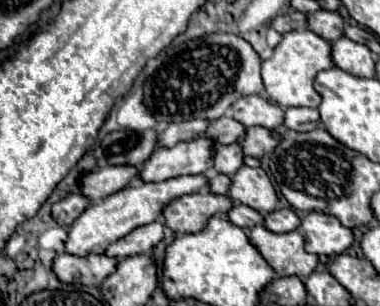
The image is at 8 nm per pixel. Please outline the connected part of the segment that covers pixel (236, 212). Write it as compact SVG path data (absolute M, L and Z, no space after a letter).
M243 204L231 206L231 210L227 212L227 220L239 228L253 228L257 224L263 224L263 216L257 210Z

